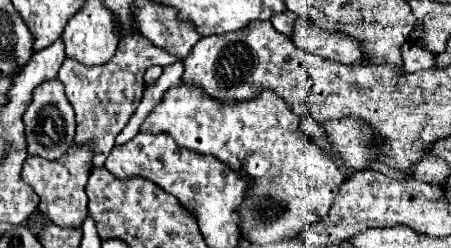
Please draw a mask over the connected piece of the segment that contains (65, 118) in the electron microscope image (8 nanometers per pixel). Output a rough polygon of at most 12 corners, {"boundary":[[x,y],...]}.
{"boundary":[[58,78],[24,112],[28,154],[56,160],[74,144],[74,114]]}

